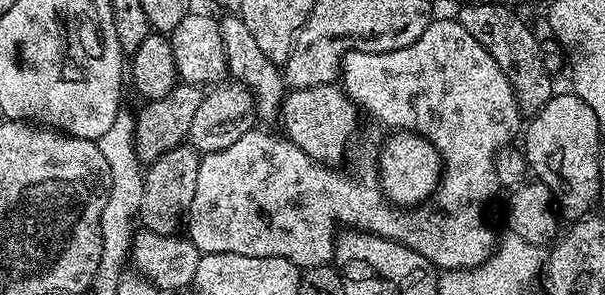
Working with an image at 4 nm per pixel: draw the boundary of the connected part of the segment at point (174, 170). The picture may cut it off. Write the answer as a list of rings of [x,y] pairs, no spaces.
[[[183,143],[172,147],[172,151],[164,151],[160,159],[149,162],[144,169],[144,199],[140,199],[140,211],[138,216],[145,228],[151,229],[156,235],[175,235],[178,229],[183,228],[187,220],[192,195],[196,195],[196,171],[200,171],[200,154],[189,143]]]

